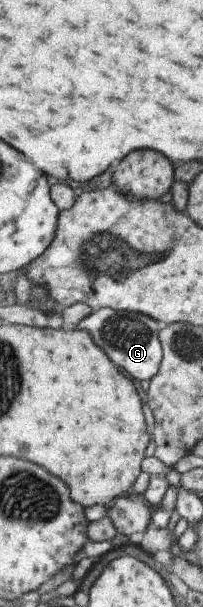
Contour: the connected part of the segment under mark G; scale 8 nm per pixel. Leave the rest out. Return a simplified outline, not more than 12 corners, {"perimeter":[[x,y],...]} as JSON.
{"perimeter":[[92,311],[74,329],[130,380],[150,380],[164,324],[132,311]]}

